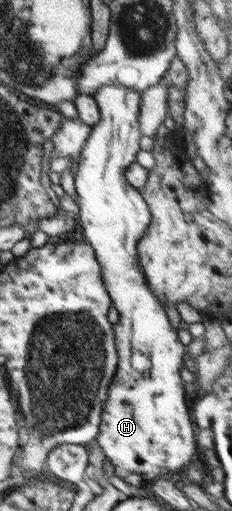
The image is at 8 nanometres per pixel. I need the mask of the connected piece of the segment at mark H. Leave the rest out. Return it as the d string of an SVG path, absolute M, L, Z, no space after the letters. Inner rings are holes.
M109 84L98 88L93 98L100 108L100 119L92 127L87 142L76 157L74 169L76 201L80 206L77 217L78 229L93 247L102 268L105 288L119 312L119 321L114 324L118 363L108 390L107 402L101 413L99 435L95 441L114 466L115 476L127 484L141 486L145 480L153 481L159 475L182 471L196 458L202 457L202 454L197 452L198 444L195 443L190 420L191 412L185 403L185 382L179 375L184 365L187 346L179 341L176 328L169 320L158 296L155 296L150 284L147 284L138 259L138 242L146 232L152 217L143 195L127 182L124 172L136 161L136 154L142 149L142 134L138 126L141 93L124 86Z

